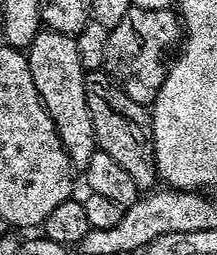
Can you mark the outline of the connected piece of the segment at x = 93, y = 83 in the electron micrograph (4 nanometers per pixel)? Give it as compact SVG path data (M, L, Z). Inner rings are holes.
M91 70L83 77L83 89L85 90L85 110L89 112L89 122L93 130L95 147L104 152L129 174L131 181L135 183L136 189L147 190L155 182L157 173L153 161L153 153L149 147L149 136L139 125L135 117L137 106L128 96L124 96L118 88L112 86L106 75L99 70ZM148 187L148 188L147 188Z

